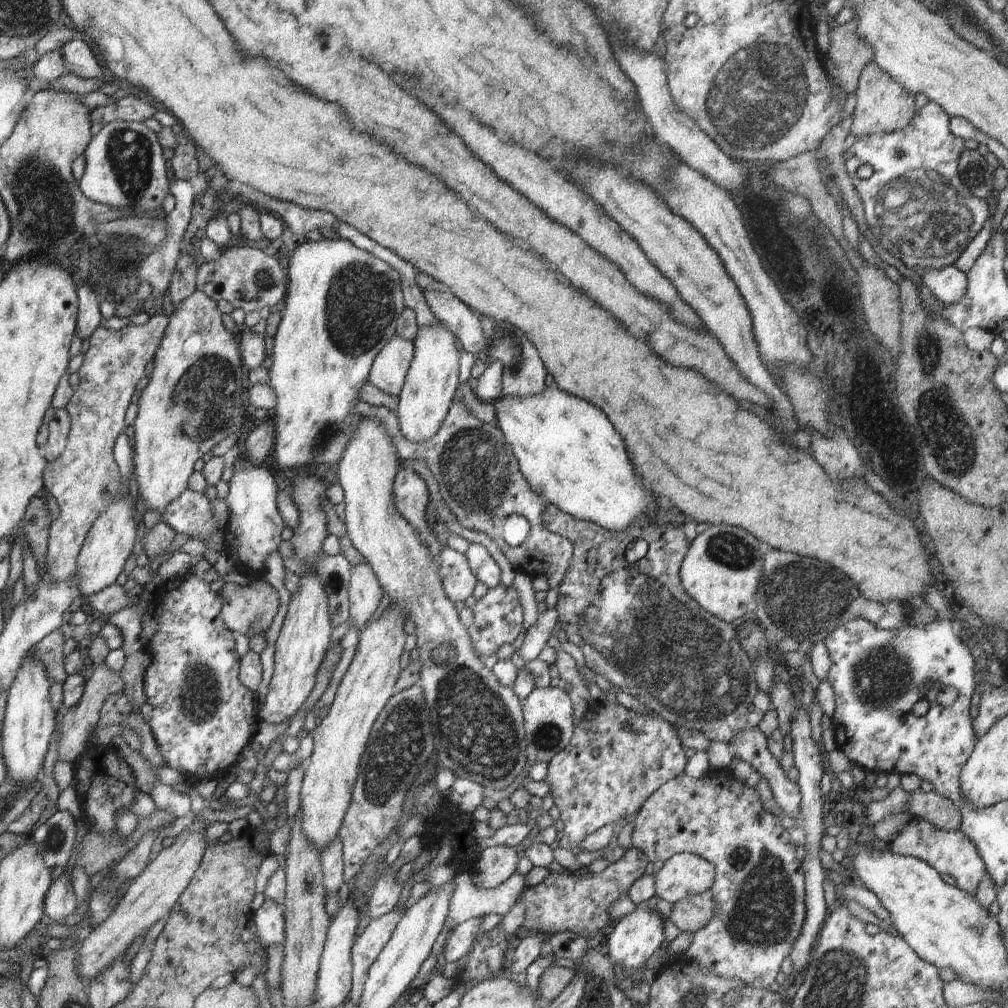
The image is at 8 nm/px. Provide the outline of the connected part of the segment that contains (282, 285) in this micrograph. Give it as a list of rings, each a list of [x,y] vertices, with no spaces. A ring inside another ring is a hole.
[[[250,246],[232,247],[221,252],[213,262],[206,261],[197,268],[197,290],[215,301],[224,298],[246,314],[254,310],[260,311],[266,306],[270,308],[278,304],[286,296],[287,278],[282,269],[273,255],[260,249]]]

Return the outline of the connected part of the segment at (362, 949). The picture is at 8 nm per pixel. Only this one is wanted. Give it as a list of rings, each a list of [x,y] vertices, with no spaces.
[[[398,907],[390,909],[386,914],[372,919],[364,933],[356,936],[351,948],[352,988],[348,1000],[357,1006],[363,995],[364,983],[366,982],[370,966],[378,958],[380,952],[390,940],[396,925],[400,922],[404,912]]]

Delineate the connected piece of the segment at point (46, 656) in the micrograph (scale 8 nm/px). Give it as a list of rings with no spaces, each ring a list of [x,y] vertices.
[[[56,629],[35,646],[35,659],[45,666],[46,676],[51,682],[56,681],[62,684],[68,675],[64,669],[65,657],[62,653],[64,641],[63,634]]]

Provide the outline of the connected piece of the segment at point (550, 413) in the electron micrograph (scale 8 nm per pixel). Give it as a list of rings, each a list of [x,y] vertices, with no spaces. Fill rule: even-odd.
[[[546,386],[538,394],[525,397],[498,397],[490,404],[494,407],[498,428],[504,433],[506,442],[513,448],[520,470],[530,488],[547,503],[557,506],[562,512],[574,518],[599,524],[609,531],[623,531],[632,522],[656,519],[659,523],[681,526],[686,522],[682,514],[674,510],[662,510],[652,496],[644,490],[636,478],[634,468],[626,456],[626,448],[608,418],[592,404],[568,396],[566,392]]]

